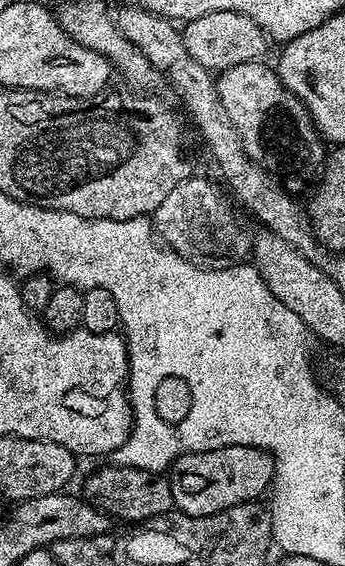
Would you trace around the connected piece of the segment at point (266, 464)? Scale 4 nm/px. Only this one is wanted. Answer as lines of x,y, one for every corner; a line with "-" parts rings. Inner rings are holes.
246,446
181,454
168,471
175,507
192,518
208,518
221,510
261,499
261,494
271,489
273,474
274,458
269,450

